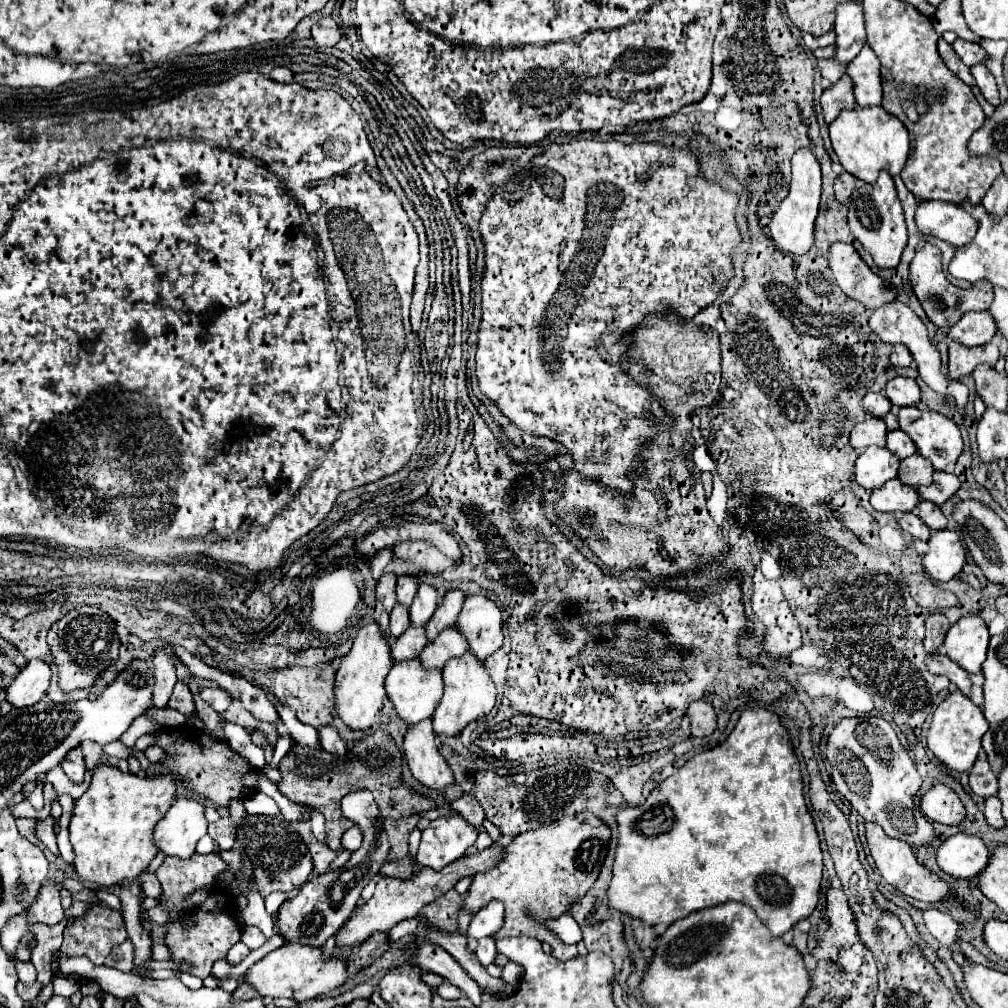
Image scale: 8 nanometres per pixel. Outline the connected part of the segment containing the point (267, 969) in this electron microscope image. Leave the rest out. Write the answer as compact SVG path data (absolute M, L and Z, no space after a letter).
M284 944L282 948L270 952L260 962L248 968L248 982L256 986L260 996L270 998L292 998L292 1000L312 1000L330 990L352 980L356 970L350 970L348 964L338 956L324 956L318 946L302 946L302 944Z

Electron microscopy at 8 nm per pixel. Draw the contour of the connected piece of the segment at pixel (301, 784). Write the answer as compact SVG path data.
M384 730L370 732L364 740L352 746L350 754L338 758L322 748L300 748L298 744L290 750L278 764L280 780L276 782L278 790L296 802L306 802L308 806L316 808L326 818L326 842L332 850L340 848L342 834L354 826L352 820L346 820L340 810L340 800L344 794L354 792L358 788L370 790L378 804L378 818L398 820L398 816L412 816L424 810L432 810L436 804L434 800L414 792L406 784L402 784L402 754L392 736Z

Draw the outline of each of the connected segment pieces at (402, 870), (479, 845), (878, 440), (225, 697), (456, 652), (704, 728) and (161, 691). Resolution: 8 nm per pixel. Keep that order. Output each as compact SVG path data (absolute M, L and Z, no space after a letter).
M406 854L402 860L398 862L386 862L382 868L380 868L380 876L398 876L398 878L408 878L414 870L414 862L412 862L412 856Z
M486 831L479 833L476 842L470 846L465 854L470 855L470 854L475 854L476 852L480 852L488 847L490 847L493 844L492 839L488 835Z
M868 418L862 424L856 424L850 434L850 444L854 448L866 448L870 444L884 446L886 444L886 422L882 418Z
M204 686L202 692L200 692L200 696L202 696L218 714L222 714L222 712L230 706L230 702L232 702L232 696L230 696L224 688L218 688L218 686Z
M450 626L444 628L444 632L440 632L434 640L430 640L426 644L426 648L422 650L422 666L426 668L444 668L444 664L454 658L454 656L462 656L468 650L466 638L458 632L458 626Z
M696 700L690 704L688 712L692 724L692 736L710 736L716 730L716 710L706 700Z
M156 648L154 652L154 676L156 676L156 684L154 684L154 704L158 708L166 708L168 698L172 694L172 688L176 684L176 666L174 666L174 656L170 650L166 648Z

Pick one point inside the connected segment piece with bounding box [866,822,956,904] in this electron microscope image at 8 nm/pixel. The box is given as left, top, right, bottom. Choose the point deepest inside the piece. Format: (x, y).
(897, 864)

